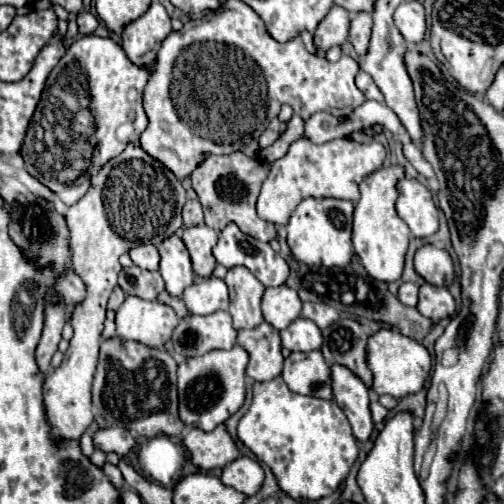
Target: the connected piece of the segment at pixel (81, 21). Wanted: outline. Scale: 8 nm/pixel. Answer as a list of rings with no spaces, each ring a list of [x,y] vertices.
[[[80,12],[77,15],[76,22],[81,35],[93,34],[96,28],[99,26],[98,18],[91,12]]]

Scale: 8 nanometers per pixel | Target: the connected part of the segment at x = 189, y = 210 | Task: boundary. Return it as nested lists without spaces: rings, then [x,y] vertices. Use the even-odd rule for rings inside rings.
[[[188,200],[184,204],[184,210],[182,210],[182,218],[184,218],[184,226],[198,226],[204,222],[204,216],[202,216],[202,206],[198,200]]]

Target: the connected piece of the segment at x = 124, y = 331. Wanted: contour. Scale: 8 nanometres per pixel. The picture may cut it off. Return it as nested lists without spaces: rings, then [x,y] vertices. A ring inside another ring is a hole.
[[[128,296],[116,312],[116,338],[134,340],[150,348],[162,348],[176,326],[178,316],[174,310],[156,300]]]

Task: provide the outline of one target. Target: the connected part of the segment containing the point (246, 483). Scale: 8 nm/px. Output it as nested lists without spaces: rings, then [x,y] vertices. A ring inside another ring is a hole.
[[[240,456],[222,470],[222,482],[244,492],[246,496],[252,496],[262,488],[264,470],[256,460]]]

